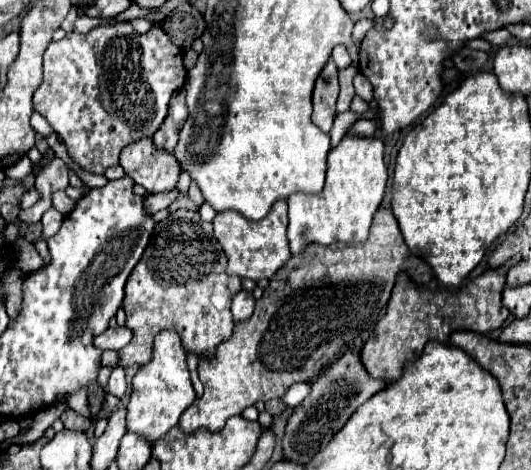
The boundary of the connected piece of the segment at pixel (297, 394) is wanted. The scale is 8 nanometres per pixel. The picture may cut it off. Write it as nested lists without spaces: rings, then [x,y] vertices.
[[[297,383],[297,385],[293,385],[293,387],[281,397],[281,403],[283,403],[287,409],[293,409],[293,407],[297,407],[297,405],[309,395],[309,391],[311,391],[311,385],[309,385],[309,383]]]

